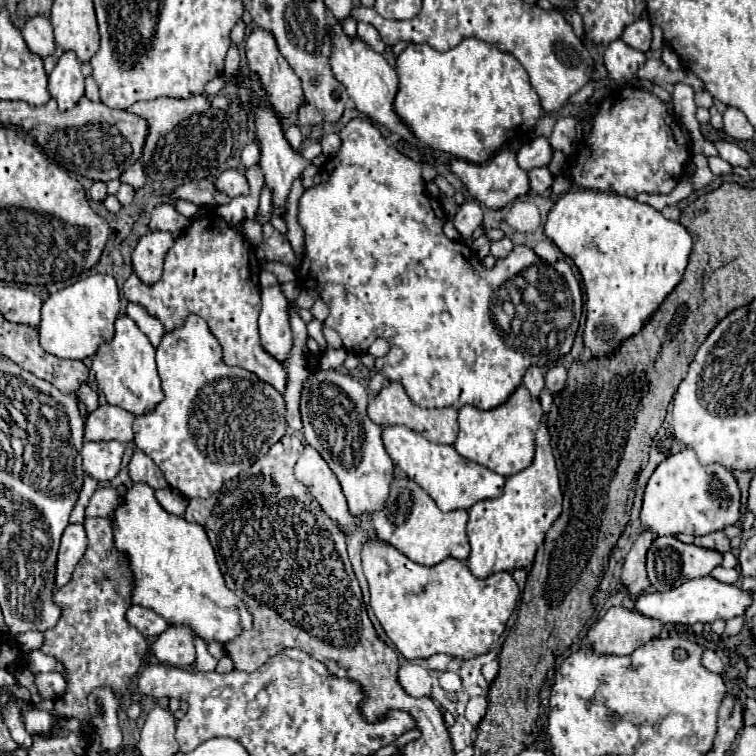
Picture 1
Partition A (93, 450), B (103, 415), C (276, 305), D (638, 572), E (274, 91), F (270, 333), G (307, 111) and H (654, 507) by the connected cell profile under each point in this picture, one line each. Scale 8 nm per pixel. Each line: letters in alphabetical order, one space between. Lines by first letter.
A
B
C F
D
E
G
H

